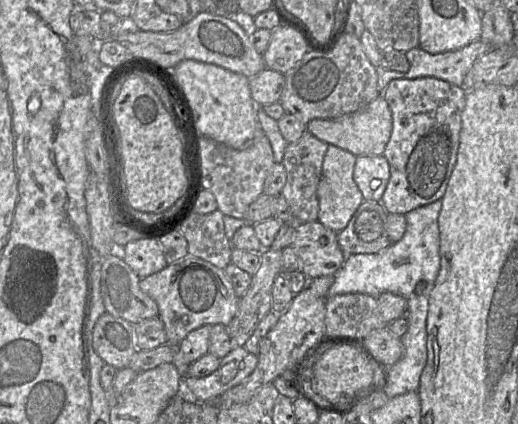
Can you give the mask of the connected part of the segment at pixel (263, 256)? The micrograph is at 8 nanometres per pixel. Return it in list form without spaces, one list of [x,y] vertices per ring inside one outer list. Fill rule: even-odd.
[[[263,249],[260,252],[260,265],[252,275],[249,288],[239,299],[235,316],[227,325],[236,346],[243,346],[259,322],[272,310],[272,287],[281,273],[282,250]]]

